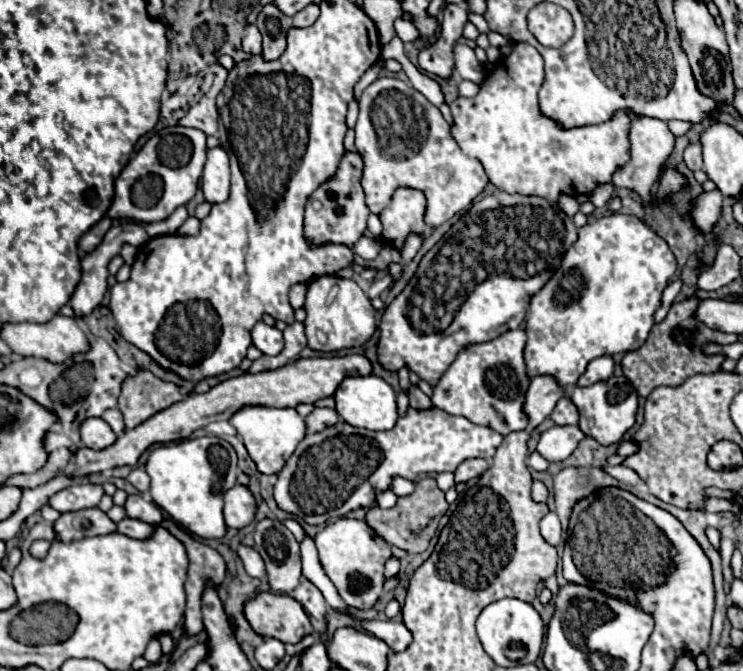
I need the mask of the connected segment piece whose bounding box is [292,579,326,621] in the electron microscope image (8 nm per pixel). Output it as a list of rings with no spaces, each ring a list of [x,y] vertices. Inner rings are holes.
[[[302,579],[300,585],[294,589],[292,597],[304,605],[304,609],[308,611],[308,615],[312,619],[318,619],[318,621],[324,619],[324,615],[326,615],[326,601],[324,601],[320,589],[314,583],[310,583],[308,579]]]

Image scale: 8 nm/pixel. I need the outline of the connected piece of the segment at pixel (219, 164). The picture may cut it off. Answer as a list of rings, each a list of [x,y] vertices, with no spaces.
[[[218,145],[208,149],[208,159],[202,175],[202,191],[208,203],[222,203],[230,193],[230,159]]]

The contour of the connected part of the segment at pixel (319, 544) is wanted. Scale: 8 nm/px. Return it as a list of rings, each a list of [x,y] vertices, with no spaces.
[[[342,517],[336,523],[326,525],[320,533],[316,533],[314,539],[322,569],[334,583],[346,605],[352,609],[370,609],[382,593],[384,563],[392,557],[390,545],[378,535],[374,535],[366,521],[348,517]]]

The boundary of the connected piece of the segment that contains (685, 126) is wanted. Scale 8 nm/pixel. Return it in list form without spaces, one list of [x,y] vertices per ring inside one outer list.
[[[671,120],[667,124],[668,124],[669,130],[674,134],[675,137],[684,135],[694,125],[693,123],[680,121],[680,120]]]

